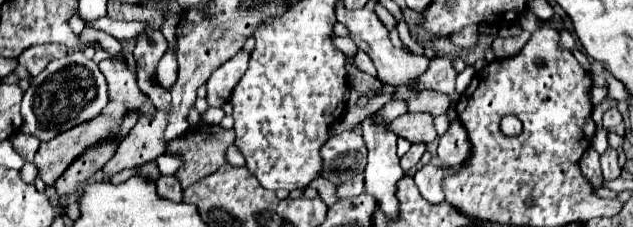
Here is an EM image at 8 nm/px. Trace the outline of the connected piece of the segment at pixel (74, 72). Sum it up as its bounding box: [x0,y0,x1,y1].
[21,51,107,141]

